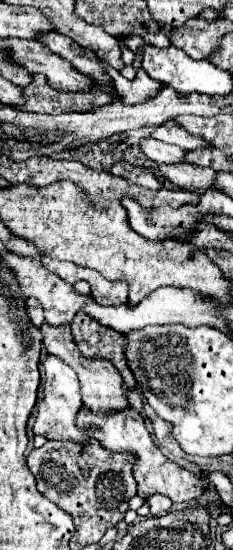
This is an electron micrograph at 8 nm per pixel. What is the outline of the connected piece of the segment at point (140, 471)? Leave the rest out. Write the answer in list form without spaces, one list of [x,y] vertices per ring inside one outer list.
[[[82,407],[76,415],[76,425],[90,439],[96,439],[104,449],[108,449],[112,453],[132,453],[136,457],[132,473],[138,483],[138,497],[142,497],[142,499],[148,499],[150,495],[160,493],[160,495],[166,495],[168,499],[172,499],[174,503],[184,503],[184,501],[198,499],[208,489],[206,479],[182,469],[180,465],[172,463],[170,459],[166,459],[162,455],[162,451],[152,441],[152,435],[148,433],[148,429],[144,425],[142,415],[132,407],[116,411],[116,413],[108,413],[106,417],[94,415],[88,407]]]

